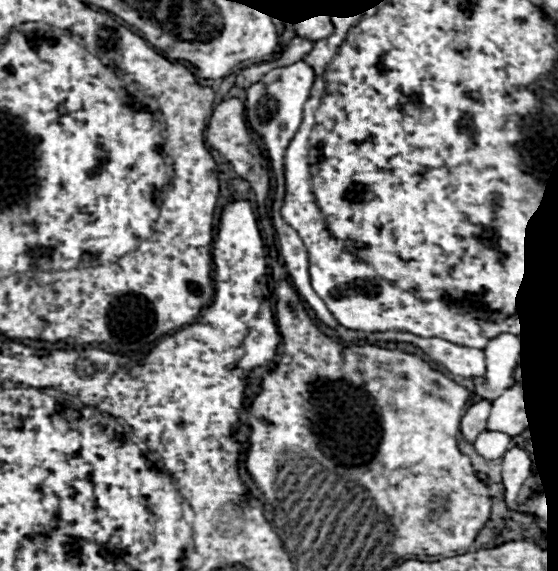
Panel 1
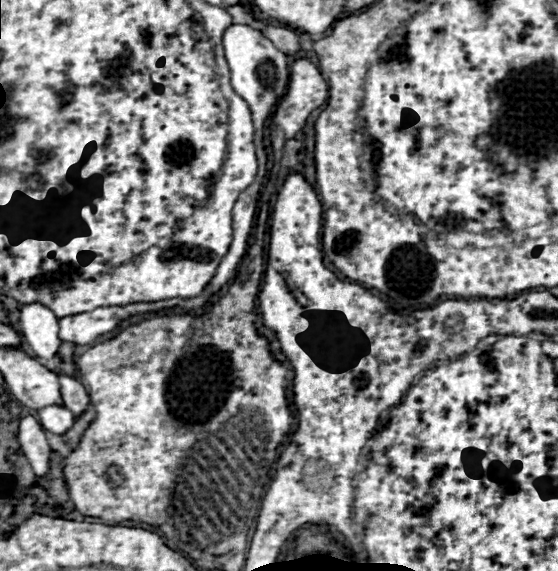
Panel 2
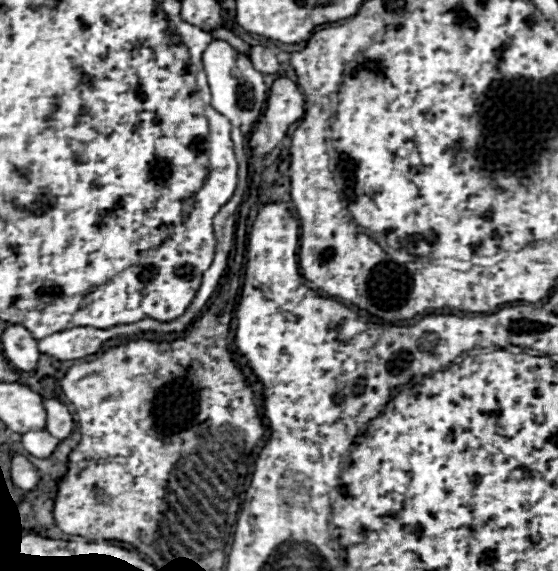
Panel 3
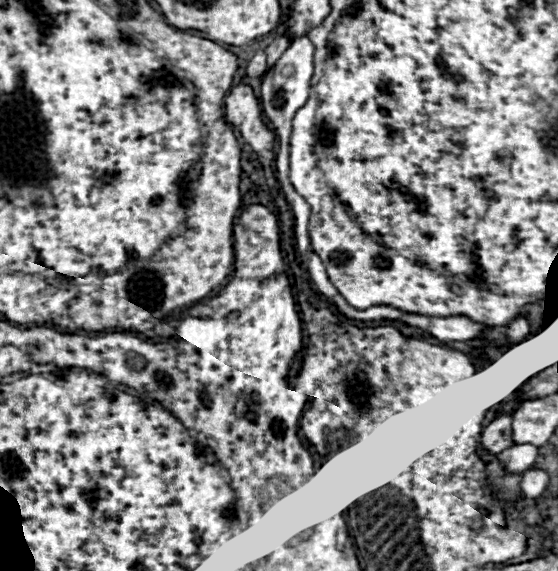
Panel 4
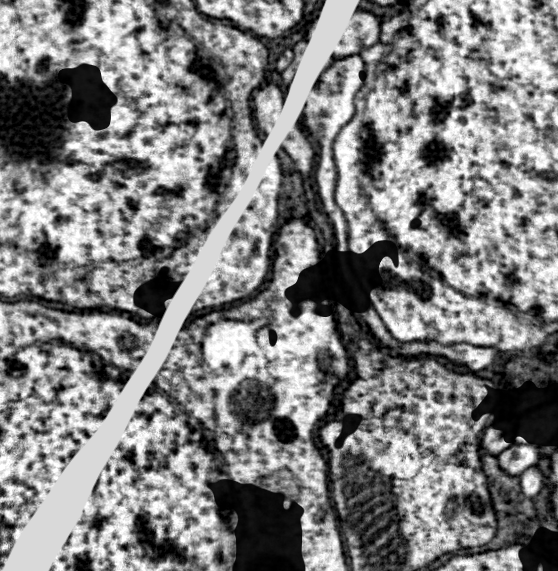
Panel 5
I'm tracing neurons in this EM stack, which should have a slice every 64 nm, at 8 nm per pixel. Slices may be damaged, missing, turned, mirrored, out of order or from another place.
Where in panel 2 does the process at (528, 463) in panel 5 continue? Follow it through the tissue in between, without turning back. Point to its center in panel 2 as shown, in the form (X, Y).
(57, 420)

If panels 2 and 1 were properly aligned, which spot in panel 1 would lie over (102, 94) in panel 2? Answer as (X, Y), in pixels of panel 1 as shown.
(430, 129)

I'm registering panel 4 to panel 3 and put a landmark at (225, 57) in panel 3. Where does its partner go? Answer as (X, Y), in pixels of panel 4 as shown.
(295, 52)

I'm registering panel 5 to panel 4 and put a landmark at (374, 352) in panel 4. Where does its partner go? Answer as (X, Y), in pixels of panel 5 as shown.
(414, 380)

